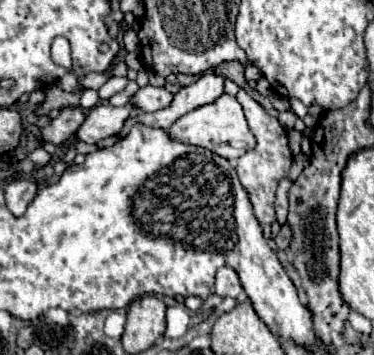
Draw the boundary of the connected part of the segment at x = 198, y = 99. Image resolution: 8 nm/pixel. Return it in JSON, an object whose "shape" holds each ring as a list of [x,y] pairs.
{"shape":[[[212,72],[202,74],[200,80],[194,82],[192,86],[180,88],[166,108],[156,110],[156,112],[138,112],[132,118],[128,118],[119,135],[124,138],[130,132],[130,128],[138,122],[152,126],[152,128],[168,130],[182,114],[186,114],[198,106],[214,102],[214,98],[218,98],[220,94],[224,94],[224,78],[216,76]]]}

